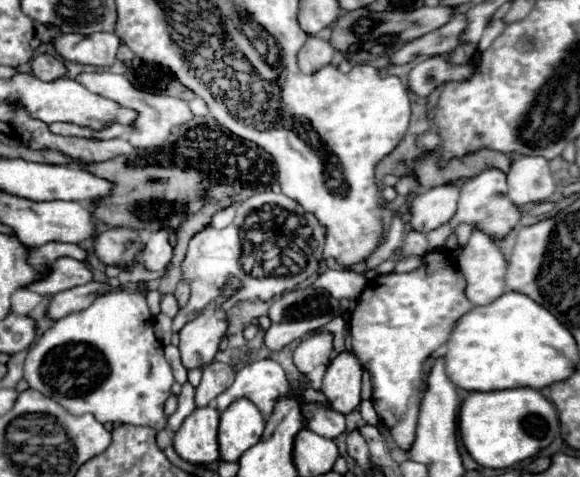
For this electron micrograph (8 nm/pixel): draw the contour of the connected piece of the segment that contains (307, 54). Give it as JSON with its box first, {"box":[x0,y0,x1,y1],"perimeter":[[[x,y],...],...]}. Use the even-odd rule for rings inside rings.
{"box":[298,36,334,74],"perimeter":[[[310,36],[298,52],[298,68],[304,74],[318,72],[320,68],[324,68],[324,64],[332,62],[332,56],[334,56],[334,48],[326,40]]]}

